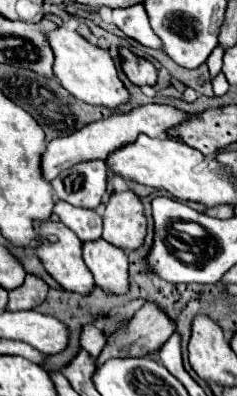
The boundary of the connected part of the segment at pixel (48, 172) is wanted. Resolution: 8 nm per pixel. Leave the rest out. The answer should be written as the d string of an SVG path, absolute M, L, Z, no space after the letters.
M151 103L151 105L141 105L129 113L119 113L119 115L111 115L107 119L99 119L95 123L89 123L85 127L81 127L79 131L65 135L65 137L57 137L53 141L49 141L43 157L41 157L41 173L45 181L53 181L61 171L73 167L77 161L89 161L89 159L107 159L107 155L111 151L115 151L115 147L123 145L123 143L131 143L135 141L137 135L145 133L149 137L165 137L167 131L175 129L177 125L181 125L183 121L187 121L189 117L193 117L191 113L185 113L173 105L163 105L163 103Z

